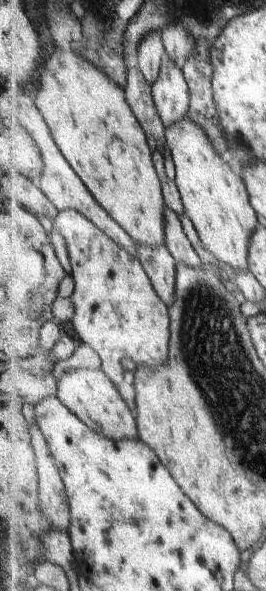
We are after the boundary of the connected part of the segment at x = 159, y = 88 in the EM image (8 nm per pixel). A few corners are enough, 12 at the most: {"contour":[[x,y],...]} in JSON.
{"contour":[[166,57],[152,86],[166,128],[188,115],[191,88]]}

